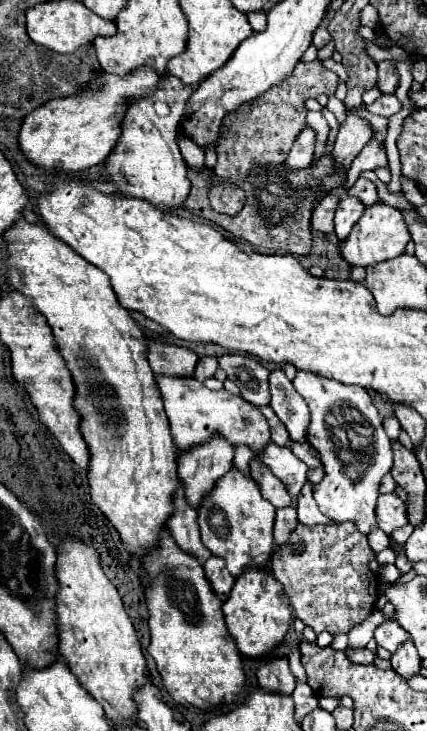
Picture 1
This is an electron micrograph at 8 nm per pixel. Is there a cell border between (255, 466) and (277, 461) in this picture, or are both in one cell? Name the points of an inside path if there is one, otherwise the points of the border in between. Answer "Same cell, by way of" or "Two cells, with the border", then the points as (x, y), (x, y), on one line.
Two cells, with the border (262, 460), (272, 470), (272, 473), (284, 483), (288, 493), (293, 498), (298, 497)

